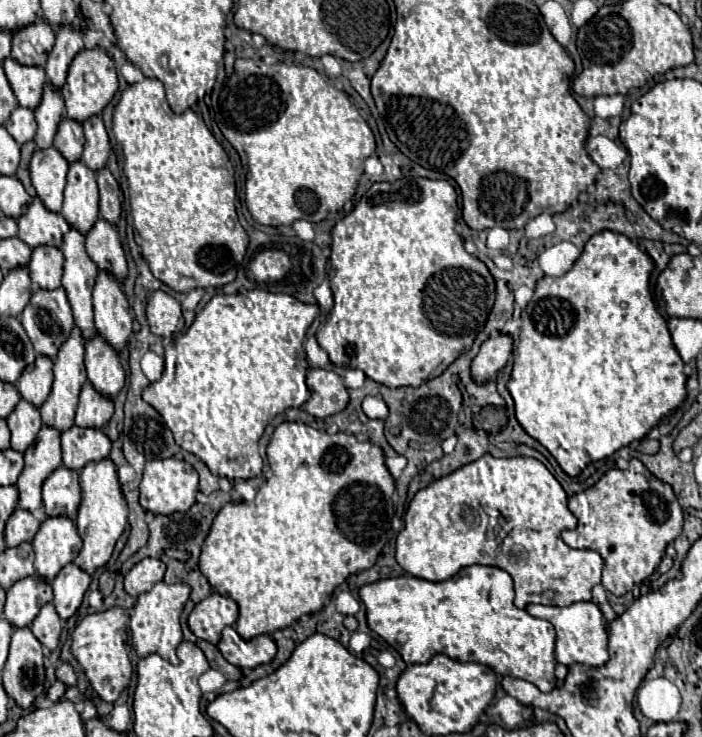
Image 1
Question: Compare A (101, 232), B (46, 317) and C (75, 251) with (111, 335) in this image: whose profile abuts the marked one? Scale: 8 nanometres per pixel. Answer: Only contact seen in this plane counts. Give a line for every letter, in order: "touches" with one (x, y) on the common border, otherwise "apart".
A: touches (113, 273)
B: apart
C: touches (92, 301)

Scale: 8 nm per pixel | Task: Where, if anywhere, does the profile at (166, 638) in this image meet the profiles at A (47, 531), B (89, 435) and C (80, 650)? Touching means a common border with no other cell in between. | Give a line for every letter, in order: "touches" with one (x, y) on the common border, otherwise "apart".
A: apart
B: apart
C: touches (127, 627)

